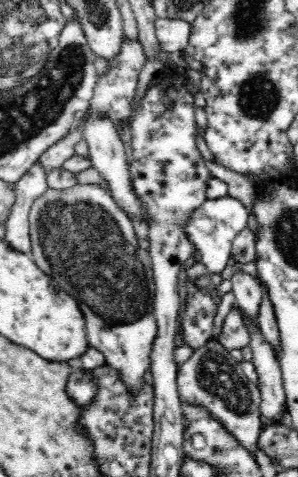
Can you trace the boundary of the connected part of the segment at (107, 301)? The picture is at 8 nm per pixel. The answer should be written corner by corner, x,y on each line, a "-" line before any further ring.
97,183
78,184
70,188
65,188
64,190
56,190
48,187
48,190
34,201
30,212
28,212
28,220
30,220
30,241
32,243
32,250
29,256
33,258
34,263
36,263
42,272
48,276
52,276
62,288
66,288
66,292
68,292
70,296
74,296
74,298
78,300
80,310
83,312
85,318
85,331
89,346
97,348
103,353
107,365
114,368
118,372
118,375
120,375
120,380
126,383
126,390
130,391
132,395
135,395
135,392
139,391
142,384
145,383
144,374
150,370
150,364
152,364
150,354
152,354
151,350
157,335
157,322
155,314
153,313
153,299
156,290
150,254
148,249
144,250
144,248
140,248
133,228
134,224
128,219
128,215
116,204
116,201
111,195
106,192
106,189
100,187

